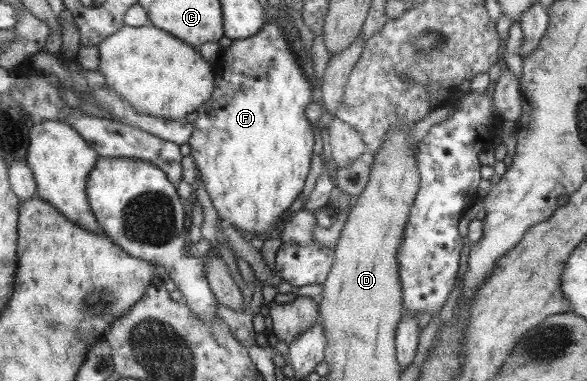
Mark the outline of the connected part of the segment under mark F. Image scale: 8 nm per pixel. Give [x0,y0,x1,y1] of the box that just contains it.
[187,20,313,245]

